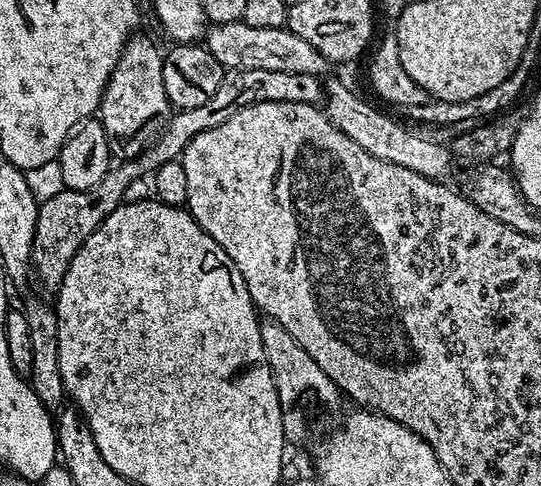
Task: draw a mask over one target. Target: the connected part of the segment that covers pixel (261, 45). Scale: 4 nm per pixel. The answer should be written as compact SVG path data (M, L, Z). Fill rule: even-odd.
M245 21L213 25L205 35L205 46L211 55L218 59L227 71L241 70L271 70L294 72L295 74L315 74L322 76L329 68L329 62L311 43L304 42L299 35L286 28L251 27Z

